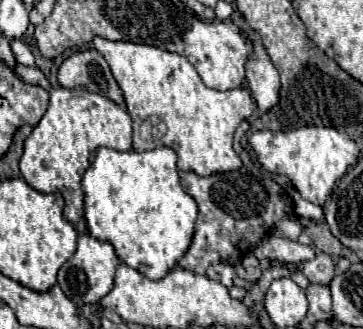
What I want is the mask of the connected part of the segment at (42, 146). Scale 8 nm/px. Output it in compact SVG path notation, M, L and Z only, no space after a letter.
M56 86L50 88L50 104L46 114L24 142L20 172L34 190L44 194L60 192L66 202L64 218L70 224L76 224L84 214L84 190L80 182L90 166L90 156L100 146L116 148L120 152L132 148L132 120L128 112L106 96Z

